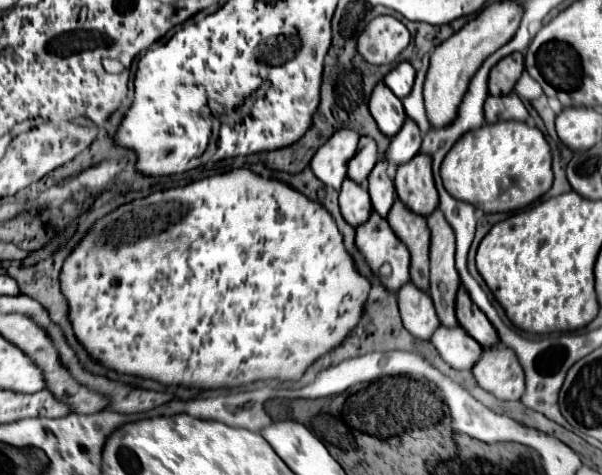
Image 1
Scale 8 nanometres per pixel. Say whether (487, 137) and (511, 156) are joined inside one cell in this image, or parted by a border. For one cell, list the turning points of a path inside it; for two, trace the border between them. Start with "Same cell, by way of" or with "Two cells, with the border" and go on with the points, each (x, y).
Same cell, by way of (487, 147), (490, 160)

